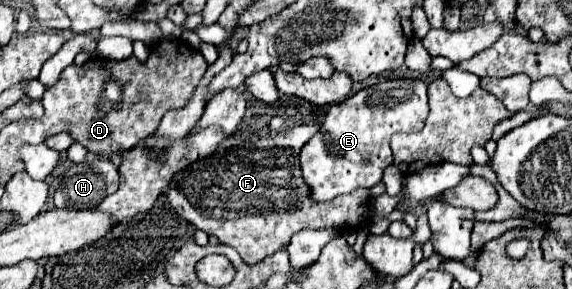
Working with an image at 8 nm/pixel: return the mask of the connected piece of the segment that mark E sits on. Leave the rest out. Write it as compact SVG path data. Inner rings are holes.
M392 79L392 81L384 81L378 85L360 89L356 95L334 105L328 111L320 131L300 151L302 175L304 175L304 181L312 187L312 197L316 201L332 201L338 195L352 193L356 187L372 187L378 181L382 181L384 169L388 165L392 165L390 137L398 131L412 133L412 131L420 131L424 127L424 121L428 117L426 89L428 89L426 83L418 81L418 79ZM366 157L370 159L370 163L362 163Z

